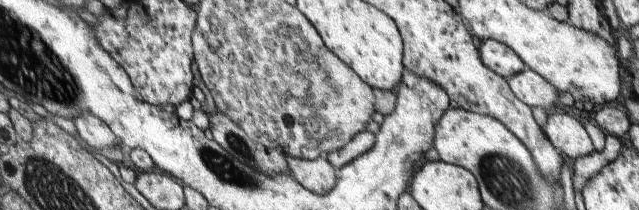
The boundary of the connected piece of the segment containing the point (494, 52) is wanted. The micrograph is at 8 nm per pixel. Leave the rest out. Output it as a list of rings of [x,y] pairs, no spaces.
[[[485,39],[481,41],[479,54],[482,60],[493,72],[498,75],[512,77],[528,67],[516,52],[500,40]]]

